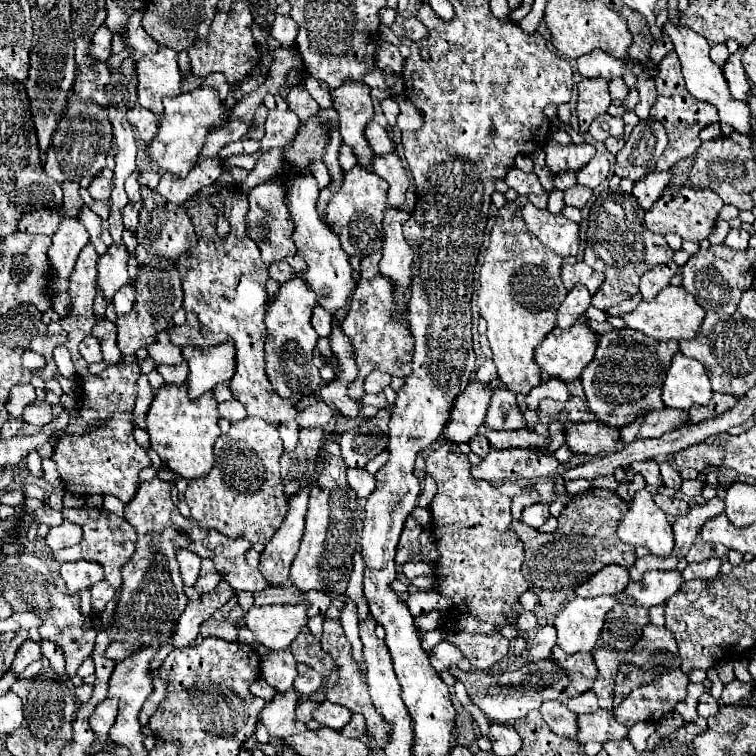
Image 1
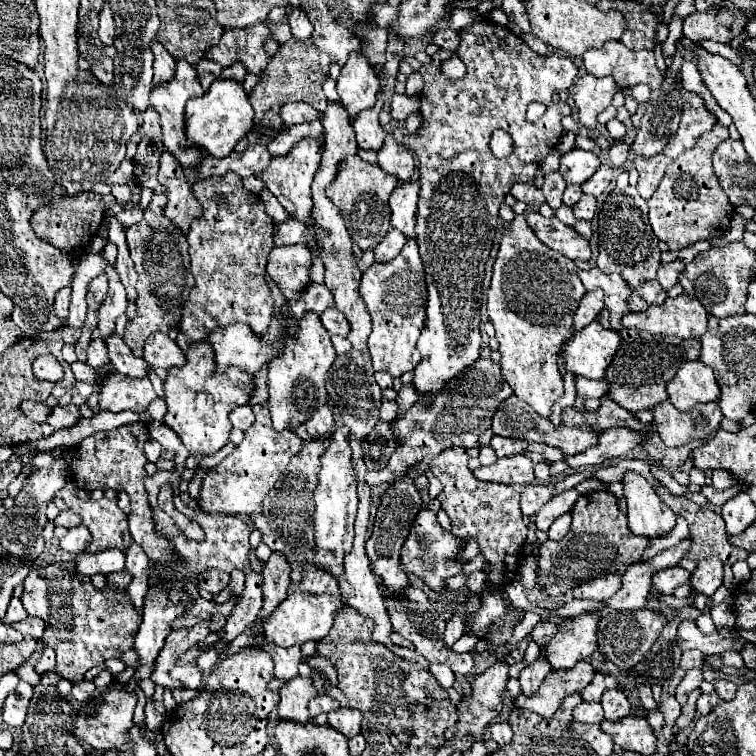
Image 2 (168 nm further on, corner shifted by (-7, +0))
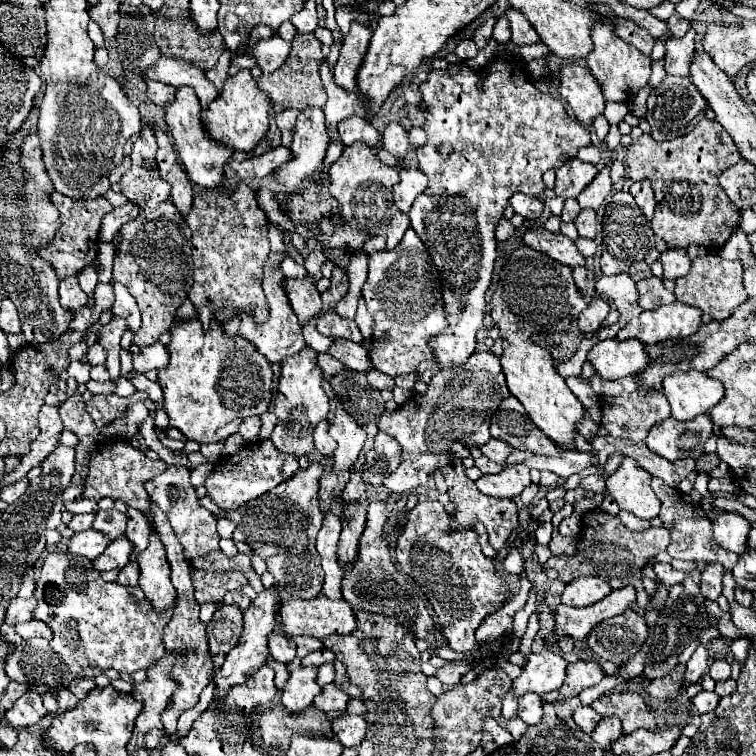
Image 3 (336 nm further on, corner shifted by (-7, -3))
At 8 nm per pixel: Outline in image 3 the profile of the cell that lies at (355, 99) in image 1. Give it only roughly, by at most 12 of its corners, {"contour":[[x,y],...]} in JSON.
{"contour":[[352,23],[334,65],[342,89],[354,89],[354,73],[366,55],[372,31]]}

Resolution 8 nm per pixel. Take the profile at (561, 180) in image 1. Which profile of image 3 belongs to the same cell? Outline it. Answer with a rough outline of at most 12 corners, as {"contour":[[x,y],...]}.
{"contour":[[568,199],[562,211],[562,221],[570,223],[578,217],[576,199]]}

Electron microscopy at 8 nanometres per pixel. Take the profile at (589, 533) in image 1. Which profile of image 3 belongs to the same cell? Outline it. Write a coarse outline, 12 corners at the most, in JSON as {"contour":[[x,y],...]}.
{"contour":[[600,509],[582,515],[578,555],[546,565],[560,581],[596,575],[632,585],[640,607],[642,569],[666,551],[662,527],[630,531]]}

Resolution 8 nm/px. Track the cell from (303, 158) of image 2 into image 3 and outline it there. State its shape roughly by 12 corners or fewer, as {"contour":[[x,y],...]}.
{"contour":[[320,107],[294,125],[294,161],[276,171],[288,191],[322,165],[330,135]]}

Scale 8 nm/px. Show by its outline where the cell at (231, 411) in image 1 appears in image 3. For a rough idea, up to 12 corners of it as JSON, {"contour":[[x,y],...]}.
{"contour":[[258,415],[240,425],[244,441],[258,441],[262,421]]}

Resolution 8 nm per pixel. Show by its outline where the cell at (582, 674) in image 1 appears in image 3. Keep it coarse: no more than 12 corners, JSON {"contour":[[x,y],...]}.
{"contour":[[610,693],[590,705],[618,717],[622,733],[656,731],[658,721],[638,693]]}

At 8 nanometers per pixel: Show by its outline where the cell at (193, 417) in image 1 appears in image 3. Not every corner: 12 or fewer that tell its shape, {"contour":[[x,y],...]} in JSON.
{"contour":[[214,319],[170,327],[170,425],[226,441],[272,401],[272,365]]}

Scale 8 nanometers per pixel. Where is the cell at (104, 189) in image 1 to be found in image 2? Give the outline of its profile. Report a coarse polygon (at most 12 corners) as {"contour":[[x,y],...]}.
{"contour":[[124,160],[106,178],[108,186],[126,184],[132,178],[132,162]]}

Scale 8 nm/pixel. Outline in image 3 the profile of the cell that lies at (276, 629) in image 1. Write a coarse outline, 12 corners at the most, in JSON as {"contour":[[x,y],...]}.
{"contour":[[318,595],[280,607],[282,633],[324,639],[356,629],[342,599]]}

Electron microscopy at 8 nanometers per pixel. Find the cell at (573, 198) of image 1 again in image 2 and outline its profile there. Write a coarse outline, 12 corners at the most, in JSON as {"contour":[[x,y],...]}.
{"contour":[[586,196],[574,204],[574,216],[592,220],[596,198]]}

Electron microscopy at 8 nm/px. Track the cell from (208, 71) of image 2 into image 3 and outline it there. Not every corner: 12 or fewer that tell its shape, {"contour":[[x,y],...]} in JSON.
{"contour":[[224,51],[208,71],[210,81],[222,89],[228,79],[232,51]]}

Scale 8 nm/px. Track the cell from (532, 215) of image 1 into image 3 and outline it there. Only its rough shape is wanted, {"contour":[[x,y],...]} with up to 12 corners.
{"contour":[[542,227],[522,243],[566,267],[586,265],[574,241]]}

